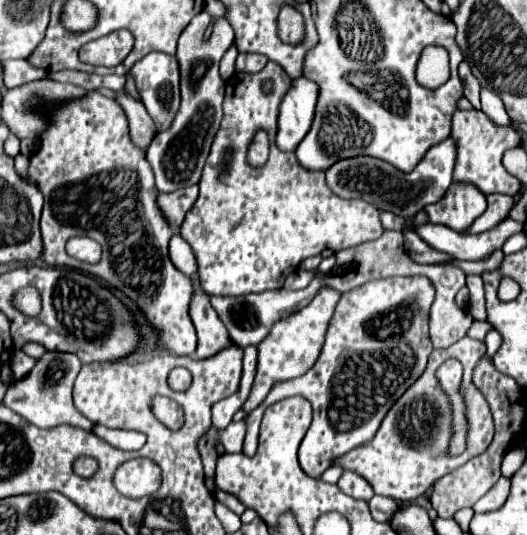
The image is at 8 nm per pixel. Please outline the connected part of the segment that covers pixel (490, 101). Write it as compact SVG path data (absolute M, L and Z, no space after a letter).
M481 90L481 110L491 118L491 120L495 120L495 124L499 124L499 126L511 126L511 118L509 118L509 114L505 112L505 106L503 106L503 102L497 98L497 96L493 96L489 90Z

